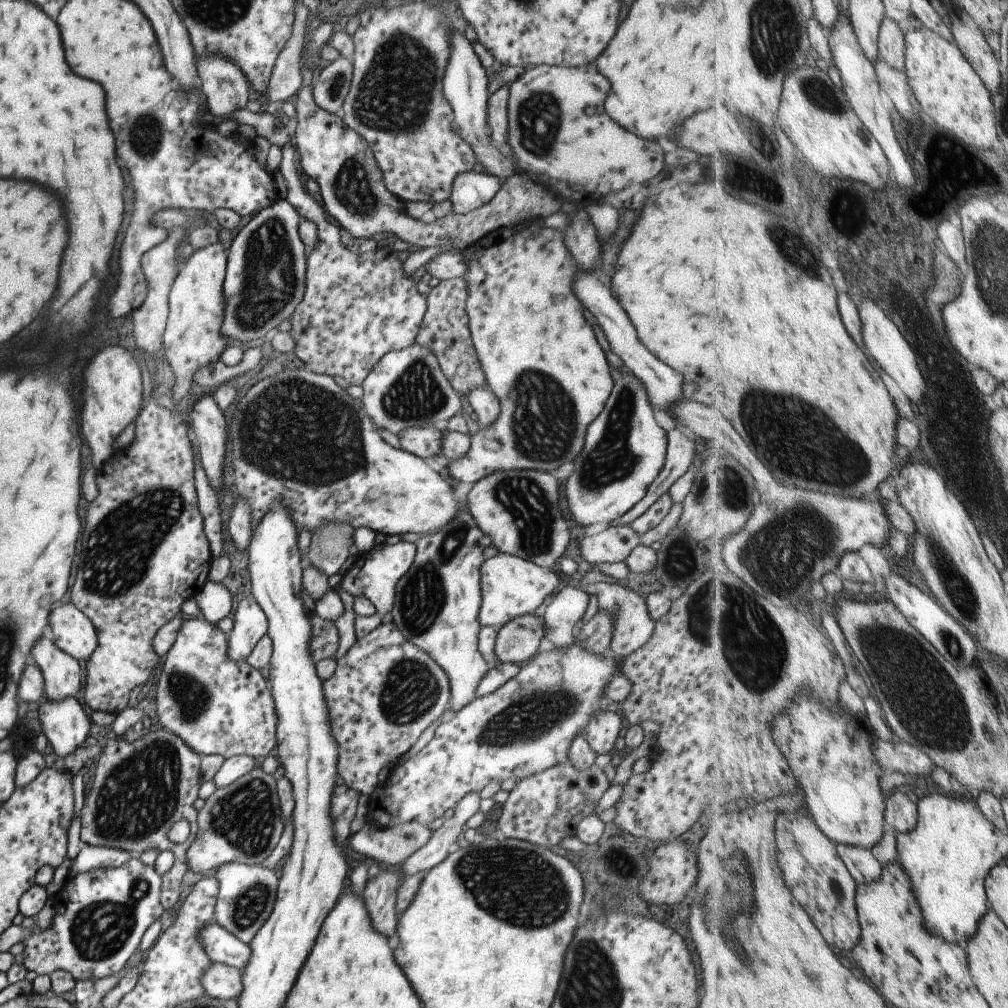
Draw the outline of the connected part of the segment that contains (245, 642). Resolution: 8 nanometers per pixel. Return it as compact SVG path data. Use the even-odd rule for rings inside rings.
M250 596L248 599L242 599L236 608L234 621L233 630L227 635L229 655L232 661L245 660L267 634L267 617L256 600Z

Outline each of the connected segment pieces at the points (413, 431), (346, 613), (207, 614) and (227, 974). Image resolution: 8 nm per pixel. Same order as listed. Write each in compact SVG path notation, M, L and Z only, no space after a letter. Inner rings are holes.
M419 427L407 429L399 436L404 451L419 458L436 457L441 454L441 440L444 431L435 427Z
M338 577L334 586L344 607L343 614L334 622L336 628L338 628L340 642L339 648L332 659L338 661L342 656L346 656L346 652L356 643L355 623L357 615L354 612L354 597L348 591L343 590Z
M208 581L195 599L200 615L214 625L227 618L234 606L230 592L221 583Z
M213 962L201 981L206 996L221 1002L238 1001L243 992L241 972L221 963Z

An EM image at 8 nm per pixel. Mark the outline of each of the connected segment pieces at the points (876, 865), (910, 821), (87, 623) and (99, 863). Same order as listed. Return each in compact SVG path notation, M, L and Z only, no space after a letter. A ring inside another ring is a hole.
M844 844L839 846L839 852L856 883L868 885L880 882L885 866L880 864L871 849Z
M905 789L895 790L888 800L887 822L898 832L908 833L918 827L919 819L919 804L908 798Z
M71 603L54 608L48 635L53 644L76 661L88 660L98 647L98 636L90 618Z
M83 845L78 856L73 860L68 860L67 863L71 863L71 875L74 875L95 869L120 867L129 862L132 856L134 855L116 848Z

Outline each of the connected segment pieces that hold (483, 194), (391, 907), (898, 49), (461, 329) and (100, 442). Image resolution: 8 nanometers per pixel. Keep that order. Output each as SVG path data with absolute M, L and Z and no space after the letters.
M468 172L460 174L454 182L451 198L452 211L458 215L464 215L473 209L478 209L492 201L492 198L500 191L502 184L497 177L486 172L477 174Z
M401 868L381 870L364 888L363 898L368 902L373 924L382 934L388 936L397 931L400 916L397 914L395 903L402 882Z
M886 19L883 23L879 39L880 57L894 69L906 68L906 36L896 22Z
M442 279L427 296L427 312L425 313L420 331L415 343L430 347L437 357L440 369L446 379L453 385L454 391L459 395L468 395L475 387L486 387L475 347L471 338L469 317L465 310L465 303L469 296L467 280Z
M108 346L104 350L100 350L88 364L88 372L84 378L84 406L82 406L82 414L80 414L80 424L82 424L82 434L90 446L92 452L92 466L96 470L100 470L108 465L116 456L117 450L114 449L114 441L132 424L141 414L142 400L144 400L144 380L142 372L137 360L134 356L120 348L120 346Z

